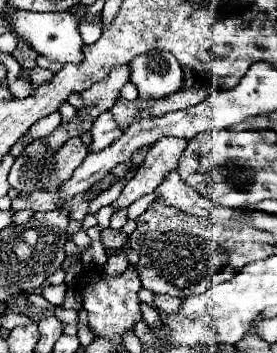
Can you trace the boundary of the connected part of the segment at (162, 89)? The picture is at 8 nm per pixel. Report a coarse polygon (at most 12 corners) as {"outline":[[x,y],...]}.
{"outline":[[167,50],[141,54],[131,82],[141,100],[165,98],[183,84]]}

